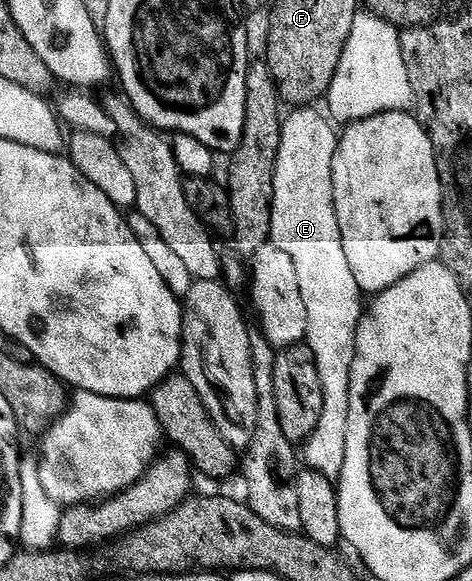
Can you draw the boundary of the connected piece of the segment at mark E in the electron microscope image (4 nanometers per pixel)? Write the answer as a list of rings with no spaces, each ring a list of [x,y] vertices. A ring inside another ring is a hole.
[[[295,108],[290,113],[291,115],[283,118],[281,144],[275,161],[269,242],[270,245],[281,248],[281,252],[287,253],[289,260],[293,260],[293,265],[297,268],[297,280],[301,284],[301,296],[305,300],[307,313],[305,342],[315,357],[323,389],[321,420],[317,420],[317,428],[313,428],[313,432],[307,437],[301,450],[301,458],[302,461],[303,458],[307,461],[304,462],[306,469],[316,470],[325,477],[335,480],[338,479],[345,464],[345,436],[349,432],[349,384],[355,355],[355,337],[365,309],[365,295],[359,289],[357,280],[353,280],[349,260],[345,260],[345,248],[337,224],[337,212],[333,200],[333,160],[337,145],[337,130],[335,134],[334,128],[336,127],[326,117],[323,119],[315,108]]]

